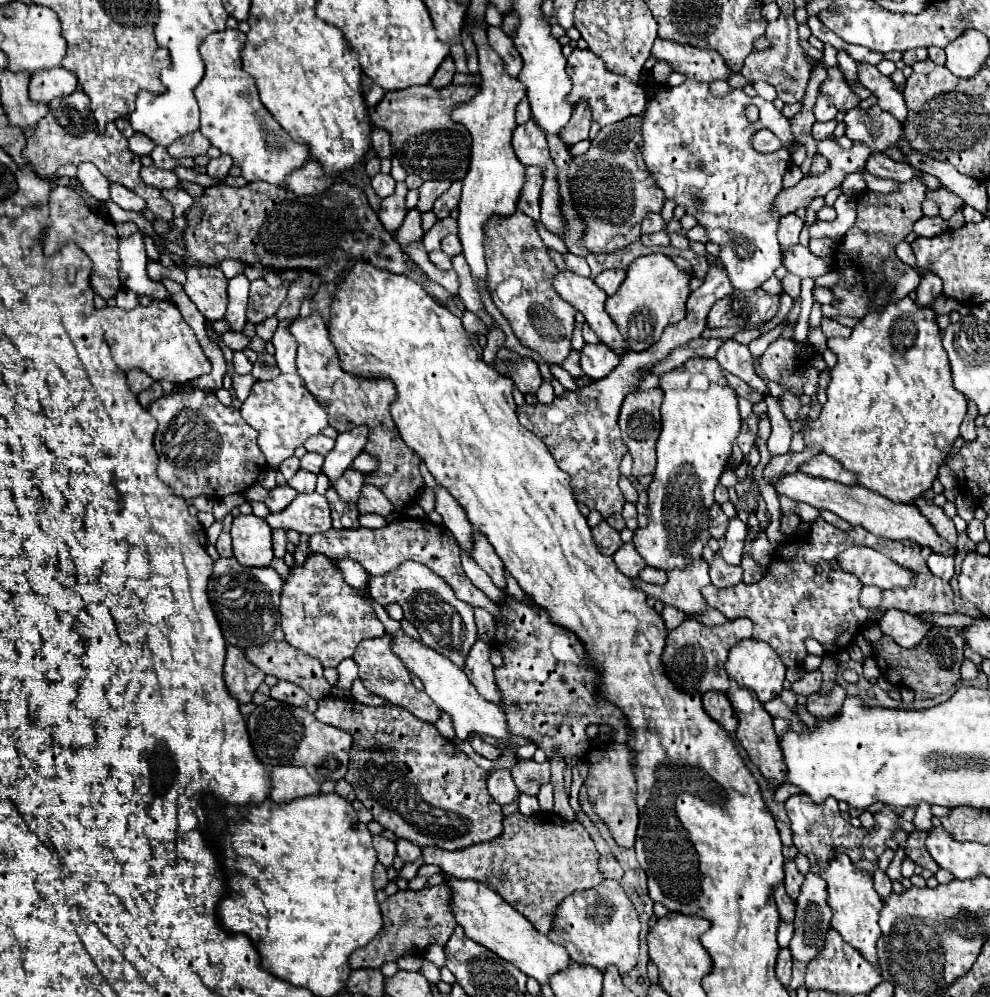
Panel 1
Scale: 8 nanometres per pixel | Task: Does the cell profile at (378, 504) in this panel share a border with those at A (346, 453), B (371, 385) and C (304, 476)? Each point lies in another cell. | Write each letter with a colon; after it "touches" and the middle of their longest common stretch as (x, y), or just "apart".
A: apart
B: touches (383, 493)
C: apart

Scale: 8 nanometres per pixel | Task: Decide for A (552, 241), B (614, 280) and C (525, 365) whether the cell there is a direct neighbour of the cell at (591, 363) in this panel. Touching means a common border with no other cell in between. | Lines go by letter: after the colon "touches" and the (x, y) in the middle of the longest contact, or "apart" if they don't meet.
A: apart
B: apart
C: apart

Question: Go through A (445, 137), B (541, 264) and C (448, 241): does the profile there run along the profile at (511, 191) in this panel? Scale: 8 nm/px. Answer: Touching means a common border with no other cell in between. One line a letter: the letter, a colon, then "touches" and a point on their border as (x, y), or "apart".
A: touches (466, 128)
B: touches (486, 242)
C: touches (461, 243)

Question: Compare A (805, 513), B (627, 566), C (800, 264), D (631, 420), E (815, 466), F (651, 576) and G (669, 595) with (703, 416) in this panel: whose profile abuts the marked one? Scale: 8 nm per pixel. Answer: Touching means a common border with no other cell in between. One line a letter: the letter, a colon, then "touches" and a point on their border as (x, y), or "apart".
A: apart
B: touches (639, 552)
C: apart
D: touches (661, 428)
E: apart
F: touches (657, 568)
G: touches (685, 566)

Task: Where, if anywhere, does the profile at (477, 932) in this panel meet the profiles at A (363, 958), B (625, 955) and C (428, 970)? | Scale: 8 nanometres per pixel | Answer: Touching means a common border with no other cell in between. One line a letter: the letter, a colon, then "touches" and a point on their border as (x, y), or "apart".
A: touches (451, 902)
B: touches (561, 945)
C: apart

